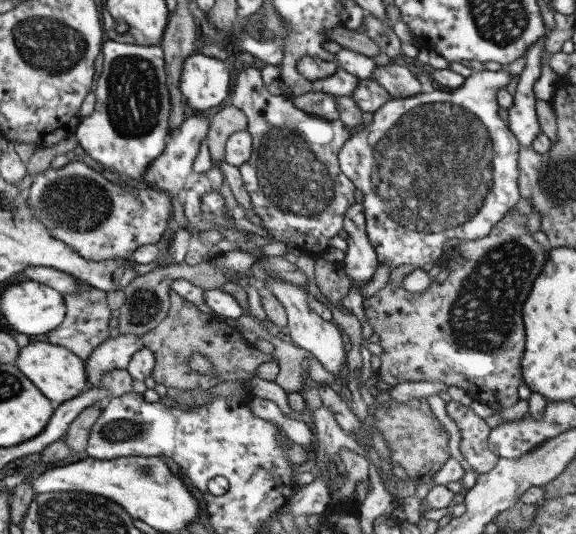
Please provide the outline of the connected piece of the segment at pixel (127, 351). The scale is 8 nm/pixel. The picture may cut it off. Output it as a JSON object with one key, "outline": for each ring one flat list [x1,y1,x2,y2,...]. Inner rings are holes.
{"outline":[[117,335,100,343,84,360,87,372,86,390,98,388,102,374,112,369,125,369,131,356,141,348,142,338,138,335]]}

